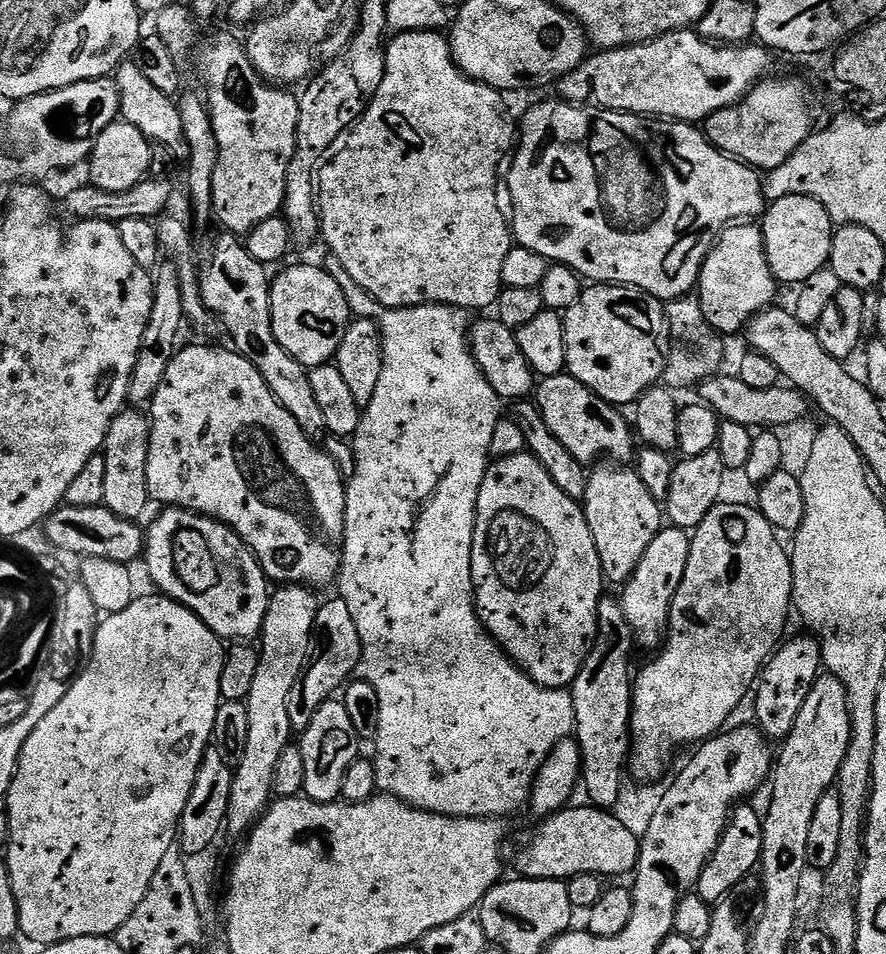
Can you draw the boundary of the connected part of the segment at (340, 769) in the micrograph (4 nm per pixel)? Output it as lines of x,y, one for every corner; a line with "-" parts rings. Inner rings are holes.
339,699
327,700
314,714
310,726
298,740
302,759
306,762
306,782
303,795
319,804
335,804
341,799
342,778
346,770
361,755
362,741
350,723
350,714

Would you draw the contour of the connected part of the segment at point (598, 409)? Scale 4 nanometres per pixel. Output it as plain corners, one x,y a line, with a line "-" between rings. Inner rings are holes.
561,374
543,377
534,389
534,403
540,409
546,426
550,426
550,434
554,434
554,438
558,438
558,442
562,442
562,446
566,446
566,450
578,458
578,462
592,466
592,463
595,465
601,458
612,462
628,462
633,459
634,428
629,421
628,424
624,421
620,413
623,411
617,405
607,404
595,396
573,376

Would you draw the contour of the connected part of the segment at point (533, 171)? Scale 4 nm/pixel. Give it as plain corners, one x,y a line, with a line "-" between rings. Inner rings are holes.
559,98
548,100
545,104
536,104
521,119
518,124
518,143
514,148
514,155
511,157
512,169
508,172
508,192
512,195
512,212
510,208
510,227
515,243
526,250
534,250
534,254
542,254
550,262
565,264
567,268
573,270
580,275
585,281
595,282
596,284
622,284
630,288
641,288
644,292
649,292
652,296
656,296
660,301
667,302
676,300
679,296
689,295
700,283
700,271
706,262
708,252
716,242
717,236
733,222
748,222
753,218
759,217
765,211
766,201
764,199
764,186
762,176
755,168
749,168
740,160
735,160
733,156
725,156
709,142
708,137
704,135
699,127
693,126
688,122
652,122
649,123
645,117
633,116
630,112
610,112
607,108
597,108
595,106
581,106
578,104
570,104

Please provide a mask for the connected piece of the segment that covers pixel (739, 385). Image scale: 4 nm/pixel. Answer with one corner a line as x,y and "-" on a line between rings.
717,374
711,376
710,379
699,385
699,399
707,404
709,408
716,411
716,415
721,421
729,420
730,422
738,422
742,426
753,430
780,430
783,424
796,424
810,409
810,401
808,397
803,396
801,392
797,392
791,386
777,386
770,390
753,390
751,386
746,386
746,382
740,380
739,375
724,376
725,374

